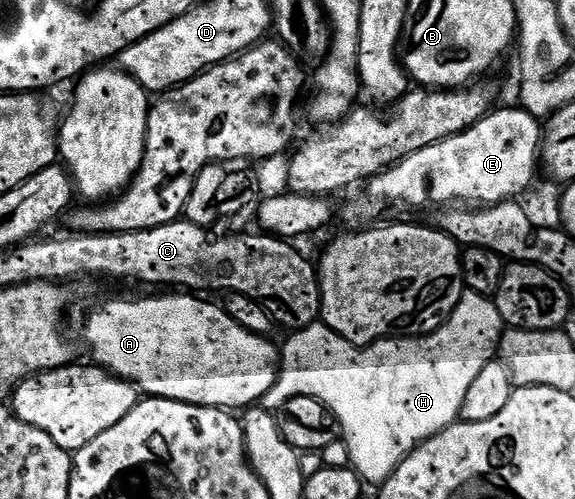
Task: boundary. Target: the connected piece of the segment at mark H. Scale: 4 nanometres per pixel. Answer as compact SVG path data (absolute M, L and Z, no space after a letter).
M465 291L458 307L450 314L442 327L418 337L397 335L373 345L351 345L342 339L329 325L317 323L304 329L289 332L288 342L280 353L280 368L274 387L262 398L263 408L278 411L295 397L313 397L323 403L340 424L342 440L352 450L351 468L365 483L383 483L394 475L408 454L442 430L457 424L462 399L482 367L497 356L500 339L506 326L495 300L471 291Z

